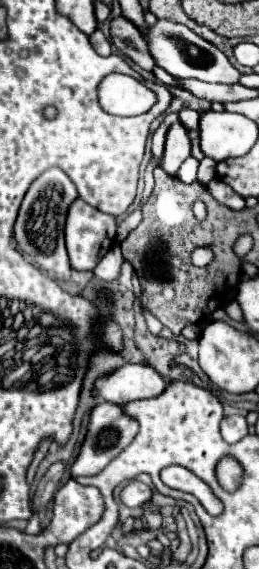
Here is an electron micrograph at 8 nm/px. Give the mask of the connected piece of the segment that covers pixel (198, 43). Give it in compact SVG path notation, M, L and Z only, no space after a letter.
M156 20L156 24L148 26L144 36L148 52L156 66L164 68L168 74L176 78L196 78L202 82L218 82L218 84L234 84L240 78L240 72L228 62L228 58L210 42L194 34L188 26L170 22L170 20Z

